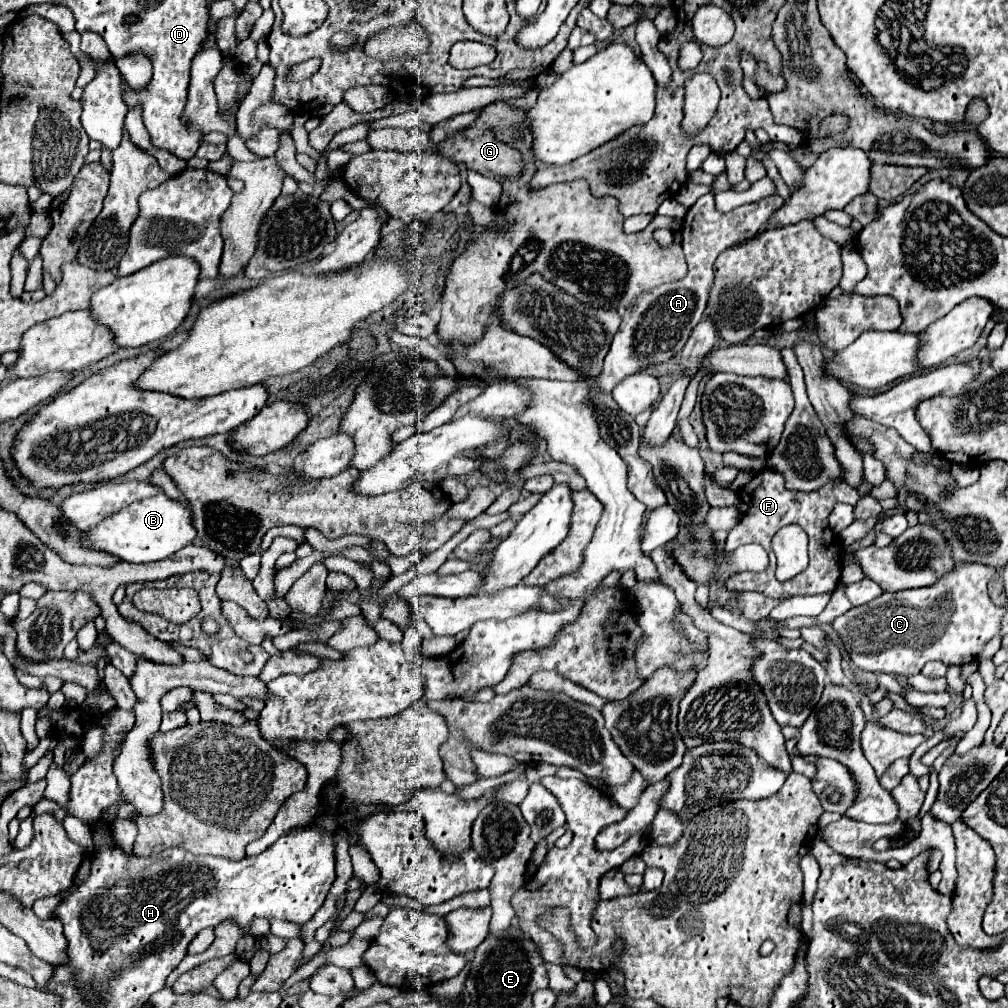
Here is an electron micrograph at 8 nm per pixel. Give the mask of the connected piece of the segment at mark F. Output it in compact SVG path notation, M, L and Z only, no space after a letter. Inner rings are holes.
M764 468L752 476L748 484L742 486L740 498L746 502L748 512L742 514L742 520L738 522L736 528L730 530L728 534L728 554L732 554L740 544L762 544L768 552L769 563L767 568L762 572L736 572L726 580L728 590L736 592L760 592L768 598L786 598L786 596L804 596L804 594L824 594L836 588L840 580L840 564L842 564L842 546L834 544L836 536L828 528L828 514L838 503L847 503L855 506L860 495L858 490L852 488L847 483L840 480L830 480L826 486L814 492L794 492L786 494L784 480L776 470ZM788 524L800 524L804 532L810 536L810 564L804 572L800 572L796 578L788 582L774 582L776 557L773 551L770 551L770 542L772 536Z

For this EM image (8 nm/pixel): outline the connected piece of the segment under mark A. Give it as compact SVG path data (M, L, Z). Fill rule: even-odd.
M706 194L702 196L684 216L682 220L682 248L684 258L688 264L688 274L676 282L660 284L652 288L650 292L642 292L634 304L630 304L622 316L620 330L616 332L610 352L604 358L604 372L592 388L600 388L602 392L610 392L626 374L636 374L648 366L668 362L670 358L678 356L694 330L694 326L700 322L708 292L712 288L714 272L712 266L718 258L718 254L732 244L742 242L744 238L750 238L758 232L760 224L768 220L768 216L780 208L784 200L778 194L772 194L768 198L762 198L752 204L744 204L740 208L734 208L730 212L718 212L714 206L714 196Z

